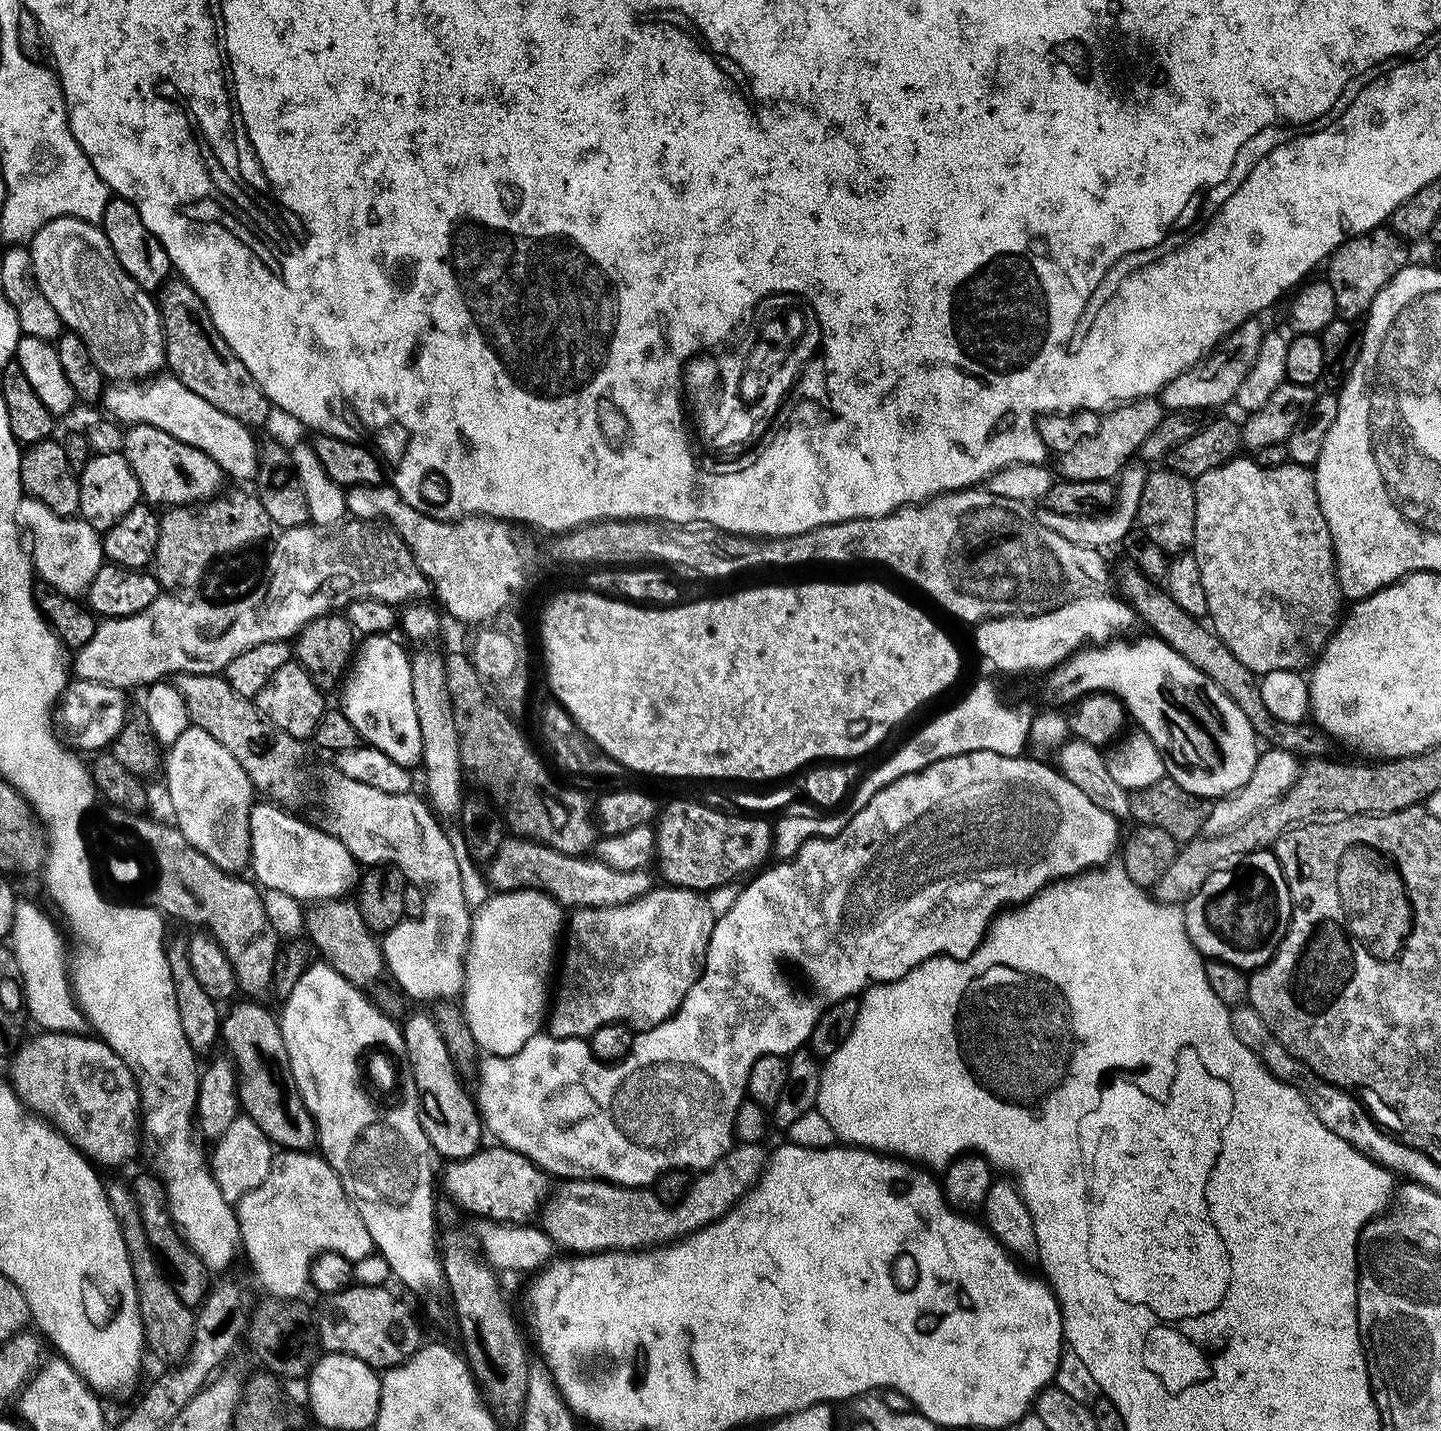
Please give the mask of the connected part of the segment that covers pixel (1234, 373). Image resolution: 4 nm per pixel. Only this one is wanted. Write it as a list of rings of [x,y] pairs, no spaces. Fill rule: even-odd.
[[[1247,320],[1234,326],[1229,332],[1224,333],[1219,343],[1203,358],[1181,365],[1173,371],[1154,390],[1156,407],[1164,412],[1173,412],[1183,408],[1200,408],[1205,406],[1204,404],[1216,404],[1227,396],[1231,397],[1236,391],[1243,372],[1259,350],[1262,329],[1260,330],[1258,325],[1256,320]]]

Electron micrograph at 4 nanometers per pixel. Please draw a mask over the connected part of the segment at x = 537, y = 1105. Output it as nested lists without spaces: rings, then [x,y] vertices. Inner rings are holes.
[[[971,752],[943,756],[916,765],[898,778],[890,778],[890,782],[886,782],[886,786],[882,786],[882,790],[878,790],[874,798],[866,802],[866,806],[862,806],[850,818],[843,820],[832,832],[806,838],[795,860],[782,863],[760,875],[759,885],[762,886],[753,888],[737,908],[716,918],[708,951],[702,957],[704,968],[701,972],[699,969],[698,975],[688,987],[680,1009],[658,1027],[637,1031],[626,1059],[615,1064],[603,1064],[593,1056],[587,1039],[563,1040],[547,1034],[532,1036],[530,1042],[526,1042],[526,1046],[522,1046],[522,1050],[513,1056],[485,1055],[478,1064],[480,1085],[477,1086],[476,1092],[474,1088],[476,1107],[480,1109],[484,1127],[491,1135],[493,1132],[500,1139],[497,1141],[503,1147],[530,1158],[549,1174],[557,1172],[560,1178],[595,1178],[627,1188],[646,1188],[655,1185],[655,1180],[672,1167],[693,1168],[693,1173],[696,1174],[703,1172],[705,1168],[713,1168],[734,1147],[736,1111],[746,1099],[750,1066],[758,1062],[758,1058],[787,1057],[797,1049],[803,1049],[809,1043],[821,1013],[826,1006],[837,1000],[859,997],[873,984],[889,984],[936,956],[947,954],[957,960],[971,956],[981,942],[989,918],[1003,902],[1034,894],[1051,875],[1058,877],[1073,874],[1074,870],[1106,857],[1120,838],[1118,826],[1119,819],[1094,804],[1083,791],[1064,777],[1059,769],[1049,763],[1027,760],[1022,754]],[[784,968],[797,968],[812,992],[800,992],[799,986],[788,977]],[[751,1015],[756,1019],[756,1024],[748,1024]]]

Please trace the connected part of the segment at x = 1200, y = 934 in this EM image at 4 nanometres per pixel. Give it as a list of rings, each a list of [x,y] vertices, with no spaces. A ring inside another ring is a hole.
[[[1272,846],[1248,848],[1227,866],[1207,876],[1184,900],[1184,921],[1201,956],[1225,960],[1227,964],[1245,970],[1255,970],[1268,963],[1279,944],[1290,939],[1290,933],[1296,926],[1292,884],[1288,881],[1279,852]]]

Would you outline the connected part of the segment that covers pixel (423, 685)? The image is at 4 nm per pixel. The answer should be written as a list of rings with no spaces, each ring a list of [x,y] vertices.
[[[415,652],[411,655],[411,689],[417,711],[418,728],[422,733],[421,767],[424,768],[424,790],[432,810],[441,817],[457,815],[463,807],[463,764],[460,760],[460,743],[454,726],[453,708],[446,687],[443,655],[436,652]]]

